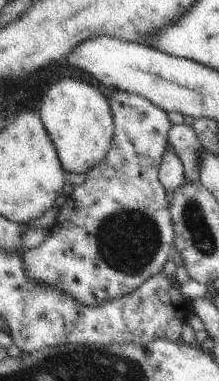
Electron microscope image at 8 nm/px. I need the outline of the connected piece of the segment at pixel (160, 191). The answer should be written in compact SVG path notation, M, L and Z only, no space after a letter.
M116 90L109 94L109 109L113 113L113 123L115 125L115 135L113 135L113 143L111 143L111 149L107 153L107 157L103 158L101 163L98 163L87 172L87 178L79 186L74 187L72 193L65 197L66 201L56 211L55 223L49 231L51 236L47 237L39 246L31 249L24 248L19 252L23 263L25 263L25 275L37 283L37 285L43 285L43 287L53 287L53 289L59 289L63 293L67 293L69 297L77 299L81 305L85 307L101 307L105 301L109 299L119 299L123 295L129 295L133 293L135 289L139 289L147 279L151 279L153 275L161 273L165 263L176 253L175 246L175 231L173 229L173 223L171 221L171 213L169 207L171 203L167 200L166 189L163 187L161 181L159 181L159 165L161 165L161 159L165 155L165 151L169 151L171 145L169 145L169 129L171 129L172 123L168 117L168 113L157 107L154 103L151 103L148 99L145 99L142 95L134 93L124 92Z

